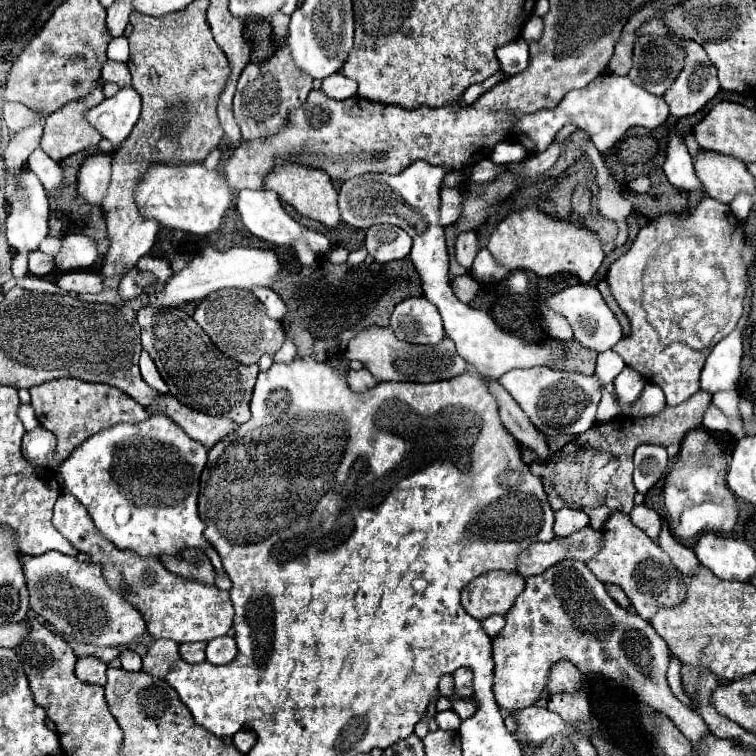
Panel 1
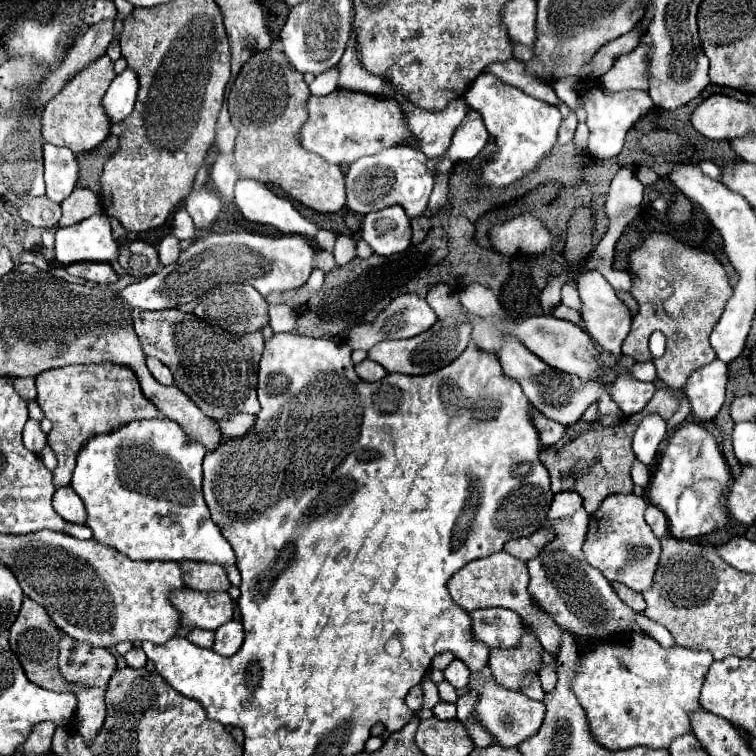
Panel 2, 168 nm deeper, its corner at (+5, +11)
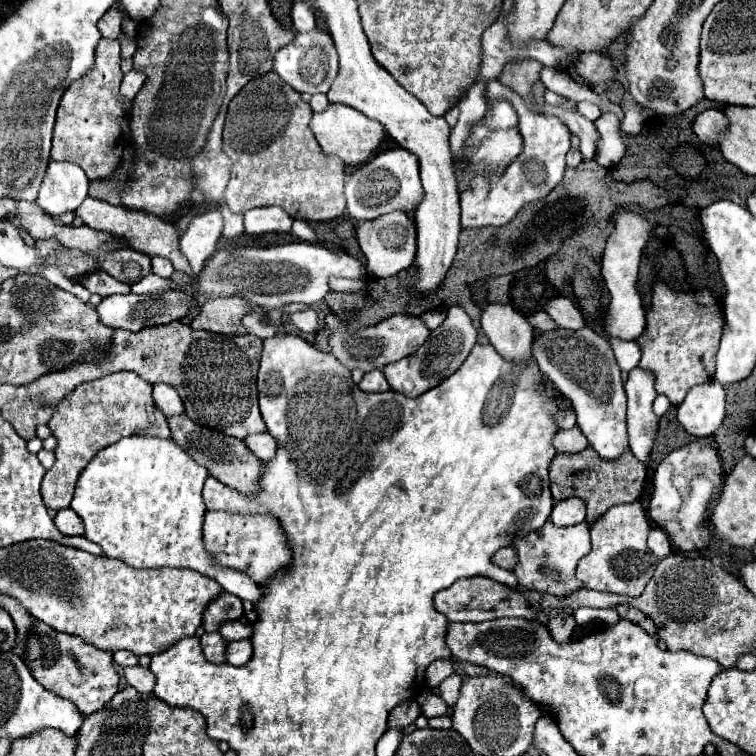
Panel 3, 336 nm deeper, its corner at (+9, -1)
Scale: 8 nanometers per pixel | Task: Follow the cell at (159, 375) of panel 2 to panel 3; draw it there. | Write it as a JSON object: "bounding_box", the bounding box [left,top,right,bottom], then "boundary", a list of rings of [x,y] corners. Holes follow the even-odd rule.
{"bounding_box":[154,384,184,416],"boundary":[[[156,384],[154,386],[154,402],[164,412],[164,416],[180,416],[180,414],[184,414],[182,400],[180,400],[178,392],[172,386]]]}

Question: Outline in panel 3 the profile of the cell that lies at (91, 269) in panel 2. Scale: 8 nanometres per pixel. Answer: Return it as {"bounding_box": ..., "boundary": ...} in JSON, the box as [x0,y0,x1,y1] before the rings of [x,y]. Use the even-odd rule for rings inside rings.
{"bounding_box":[82,272,130,296],"boundary":[[[92,272],[88,276],[82,278],[84,288],[88,288],[92,294],[100,294],[100,296],[112,296],[112,294],[130,294],[130,286],[126,282],[120,282],[116,278],[112,278],[106,272]]]}

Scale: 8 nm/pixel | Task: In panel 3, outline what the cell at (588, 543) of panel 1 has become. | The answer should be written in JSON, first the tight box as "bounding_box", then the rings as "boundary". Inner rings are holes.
{"bounding_box":[492,546,516,570],"boundary":[[[512,546],[508,548],[500,548],[498,552],[494,552],[492,556],[492,562],[504,570],[512,570],[516,566],[516,552]]]}

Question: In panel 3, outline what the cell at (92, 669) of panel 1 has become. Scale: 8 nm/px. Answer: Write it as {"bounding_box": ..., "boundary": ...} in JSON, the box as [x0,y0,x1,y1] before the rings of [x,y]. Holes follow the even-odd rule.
{"bounding_box":[24,620,120,716],"boundary":[[[34,620],[34,626],[30,628],[24,648],[24,660],[28,660],[32,676],[44,688],[48,688],[60,698],[74,702],[82,716],[90,716],[92,712],[104,708],[118,692],[120,676],[114,670],[110,650],[100,650],[92,644],[86,644],[78,636],[56,632],[54,628],[50,628],[40,620]]]}

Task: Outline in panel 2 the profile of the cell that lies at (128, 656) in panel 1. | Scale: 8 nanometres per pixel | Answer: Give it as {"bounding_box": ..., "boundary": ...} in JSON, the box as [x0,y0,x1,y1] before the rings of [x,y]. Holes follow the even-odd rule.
{"bounding_box":[126,646,146,668],"boundary":[[[134,646],[130,652],[126,652],[126,664],[130,668],[144,668],[146,664],[146,656],[144,656],[144,650],[140,646]]]}

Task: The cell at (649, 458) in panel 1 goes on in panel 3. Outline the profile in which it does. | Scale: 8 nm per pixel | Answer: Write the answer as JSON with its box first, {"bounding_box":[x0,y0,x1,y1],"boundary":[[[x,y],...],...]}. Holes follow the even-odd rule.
{"bounding_box":[624,368,658,462],"boundary":[[[634,368],[624,384],[628,396],[628,434],[632,454],[646,462],[654,444],[654,430],[658,418],[652,412],[652,402],[658,396],[654,390],[654,374],[642,368]]]}

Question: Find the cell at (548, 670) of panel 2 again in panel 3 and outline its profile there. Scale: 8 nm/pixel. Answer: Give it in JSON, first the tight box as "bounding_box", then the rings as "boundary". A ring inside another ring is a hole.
{"bounding_box":[434,578,538,622],"boundary":[[[462,578],[454,582],[450,588],[440,590],[434,594],[434,606],[440,614],[448,618],[448,622],[484,622],[484,620],[496,620],[496,618],[538,618],[538,612],[532,612],[520,596],[516,596],[514,588],[508,588],[500,582],[494,582],[490,578]]]}

